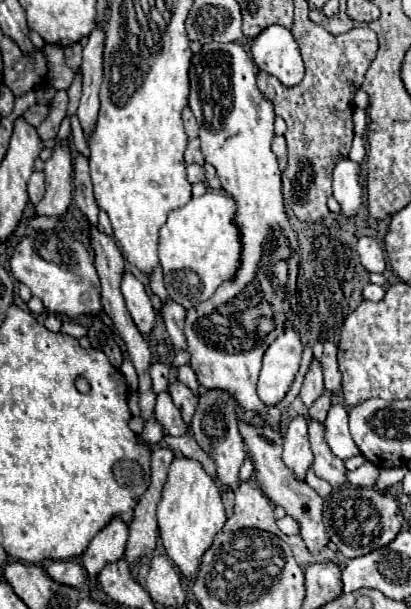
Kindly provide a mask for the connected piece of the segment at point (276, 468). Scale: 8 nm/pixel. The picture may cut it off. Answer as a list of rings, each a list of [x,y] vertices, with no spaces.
[[[240,422],[240,434],[242,434],[242,438],[248,446],[248,454],[252,456],[256,476],[258,476],[258,484],[260,484],[262,492],[276,506],[282,506],[288,516],[292,516],[296,520],[296,524],[300,526],[300,538],[304,540],[306,548],[312,554],[318,554],[330,542],[328,530],[322,522],[322,498],[306,482],[296,480],[292,476],[292,472],[284,466],[284,462],[280,458],[280,454],[282,454],[282,434],[272,430],[270,426],[250,426],[250,424],[244,424],[244,422]]]

